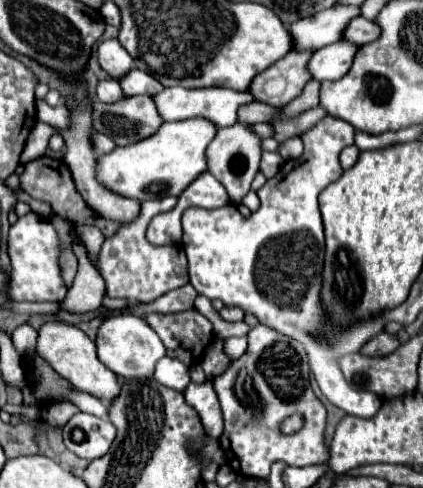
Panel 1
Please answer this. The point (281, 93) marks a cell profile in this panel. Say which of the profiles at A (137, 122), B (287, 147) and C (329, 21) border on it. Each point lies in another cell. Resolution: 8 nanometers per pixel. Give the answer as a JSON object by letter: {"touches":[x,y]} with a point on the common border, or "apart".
{"A":"apart","B":"apart","C":{"touches":[301,51]}}

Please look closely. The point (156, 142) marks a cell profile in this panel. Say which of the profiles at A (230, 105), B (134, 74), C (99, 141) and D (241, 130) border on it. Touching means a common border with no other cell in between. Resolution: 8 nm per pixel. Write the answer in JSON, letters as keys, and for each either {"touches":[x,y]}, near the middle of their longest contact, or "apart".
{"A":{"touches":[192,118]},"B":"apart","C":{"touches":[107,152]},"D":{"touches":[206,150]}}

